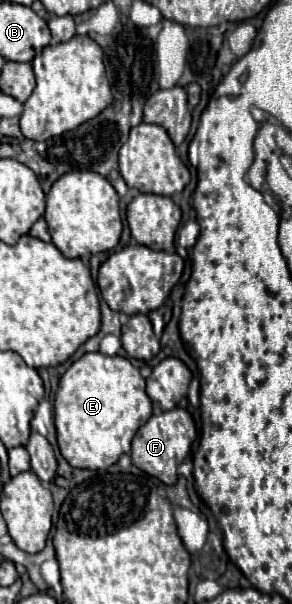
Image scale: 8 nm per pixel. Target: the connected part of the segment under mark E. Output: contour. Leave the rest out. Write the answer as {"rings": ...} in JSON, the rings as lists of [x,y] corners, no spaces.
{"rings":[[[85,353],[81,359],[71,363],[71,367],[59,379],[53,407],[59,451],[71,467],[79,469],[107,469],[117,463],[123,453],[131,451],[131,439],[137,429],[151,417],[151,401],[145,393],[145,379],[141,377],[139,369],[125,357],[105,357],[101,353]]]}

